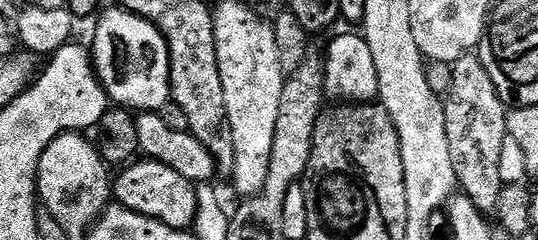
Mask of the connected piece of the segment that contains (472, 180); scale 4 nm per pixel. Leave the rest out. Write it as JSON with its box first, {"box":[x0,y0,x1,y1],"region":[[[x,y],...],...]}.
{"box":[443,53,508,216],"region":[[[478,53],[462,54],[451,66],[451,88],[443,103],[445,112],[445,136],[449,136],[449,156],[453,160],[453,172],[458,189],[484,216],[494,215],[501,200],[504,185],[501,180],[501,148],[508,138],[506,116],[507,103],[497,96],[485,64]]]}

